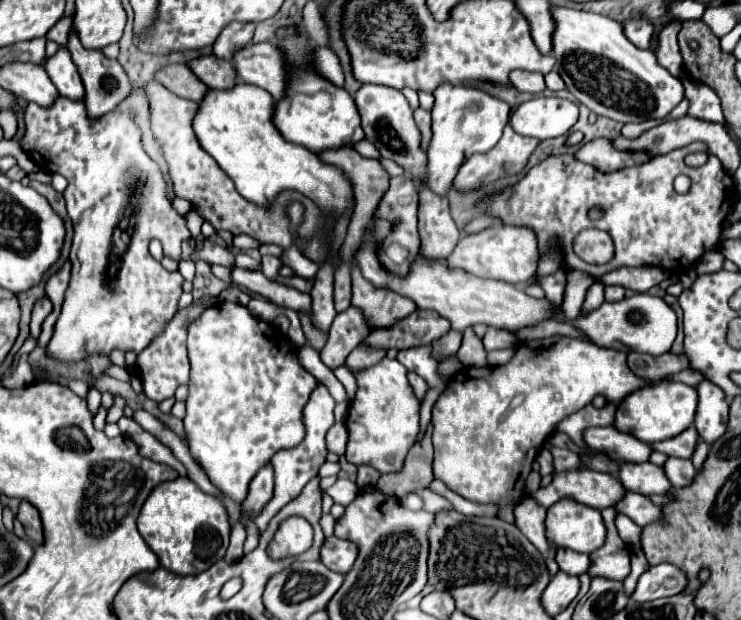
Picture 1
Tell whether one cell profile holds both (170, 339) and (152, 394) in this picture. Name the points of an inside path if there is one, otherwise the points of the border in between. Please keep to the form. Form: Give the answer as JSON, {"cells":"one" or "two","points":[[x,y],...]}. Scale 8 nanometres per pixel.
{"cells":"one","points":[[163,342],[160,366],[150,382]]}

